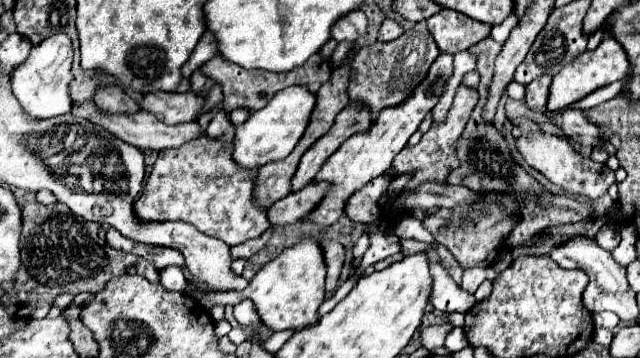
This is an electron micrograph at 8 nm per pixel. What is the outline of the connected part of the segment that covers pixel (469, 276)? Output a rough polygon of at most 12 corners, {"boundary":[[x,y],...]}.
{"boundary":[[467,268],[461,288],[473,294],[483,280],[497,276],[493,268]]}

